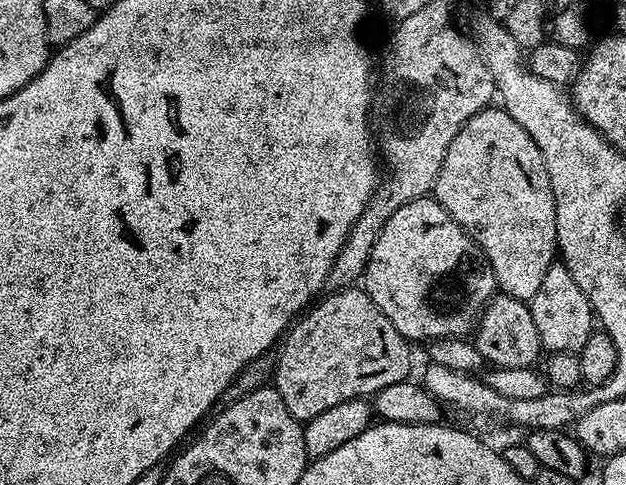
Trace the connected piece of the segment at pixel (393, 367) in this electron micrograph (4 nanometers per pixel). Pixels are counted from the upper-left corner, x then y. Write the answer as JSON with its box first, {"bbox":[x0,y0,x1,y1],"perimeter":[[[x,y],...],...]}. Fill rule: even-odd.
{"bbox":[274,287,413,423],"perimeter":[[[349,287],[329,294],[329,297],[321,296],[287,330],[279,346],[280,358],[274,361],[274,388],[278,395],[282,395],[286,411],[290,411],[290,415],[301,423],[314,419],[314,415],[322,415],[322,411],[330,411],[330,407],[337,403],[359,397],[371,398],[382,391],[382,387],[390,387],[390,383],[409,380],[411,374],[408,372],[412,369],[413,346],[394,327],[394,323],[390,323],[390,319],[378,311],[374,299],[370,299],[363,288]]]}

